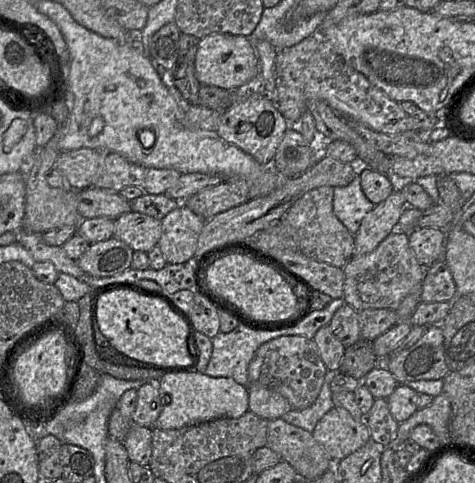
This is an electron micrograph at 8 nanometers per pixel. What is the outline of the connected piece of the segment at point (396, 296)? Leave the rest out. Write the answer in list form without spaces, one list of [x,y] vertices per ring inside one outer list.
[[[390,233],[373,251],[352,256],[344,265],[343,299],[358,313],[368,309],[395,310],[416,285],[422,284],[426,268],[410,248],[409,233]]]

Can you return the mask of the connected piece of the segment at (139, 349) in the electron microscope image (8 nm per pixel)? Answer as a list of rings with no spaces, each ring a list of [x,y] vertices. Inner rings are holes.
[[[128,286],[113,287],[100,296],[95,318],[102,335],[129,358],[165,366],[186,365],[195,359],[191,323],[165,294]]]

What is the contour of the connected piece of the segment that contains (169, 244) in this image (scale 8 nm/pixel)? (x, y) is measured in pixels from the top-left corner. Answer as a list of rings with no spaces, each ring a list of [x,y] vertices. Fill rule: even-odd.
[[[184,204],[161,219],[158,246],[168,264],[183,263],[195,256],[204,220]]]

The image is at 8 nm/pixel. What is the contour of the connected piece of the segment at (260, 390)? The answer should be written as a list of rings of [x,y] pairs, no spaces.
[[[249,385],[249,411],[268,421],[281,418],[291,411],[291,406],[281,394],[261,385]]]

